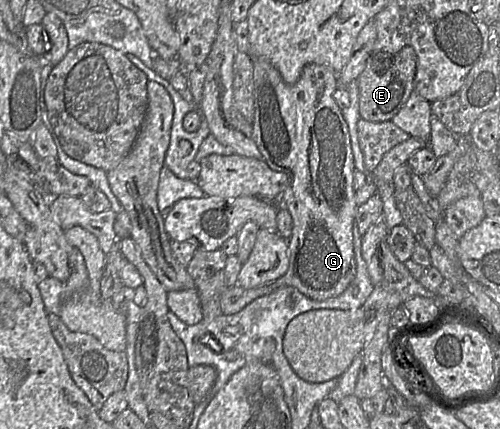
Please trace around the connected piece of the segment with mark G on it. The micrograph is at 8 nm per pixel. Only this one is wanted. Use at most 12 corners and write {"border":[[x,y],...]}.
{"border":[[253,60],[252,139],[288,176],[289,266],[227,287],[223,314],[282,287],[324,301],[356,273],[338,73],[294,84]]}

